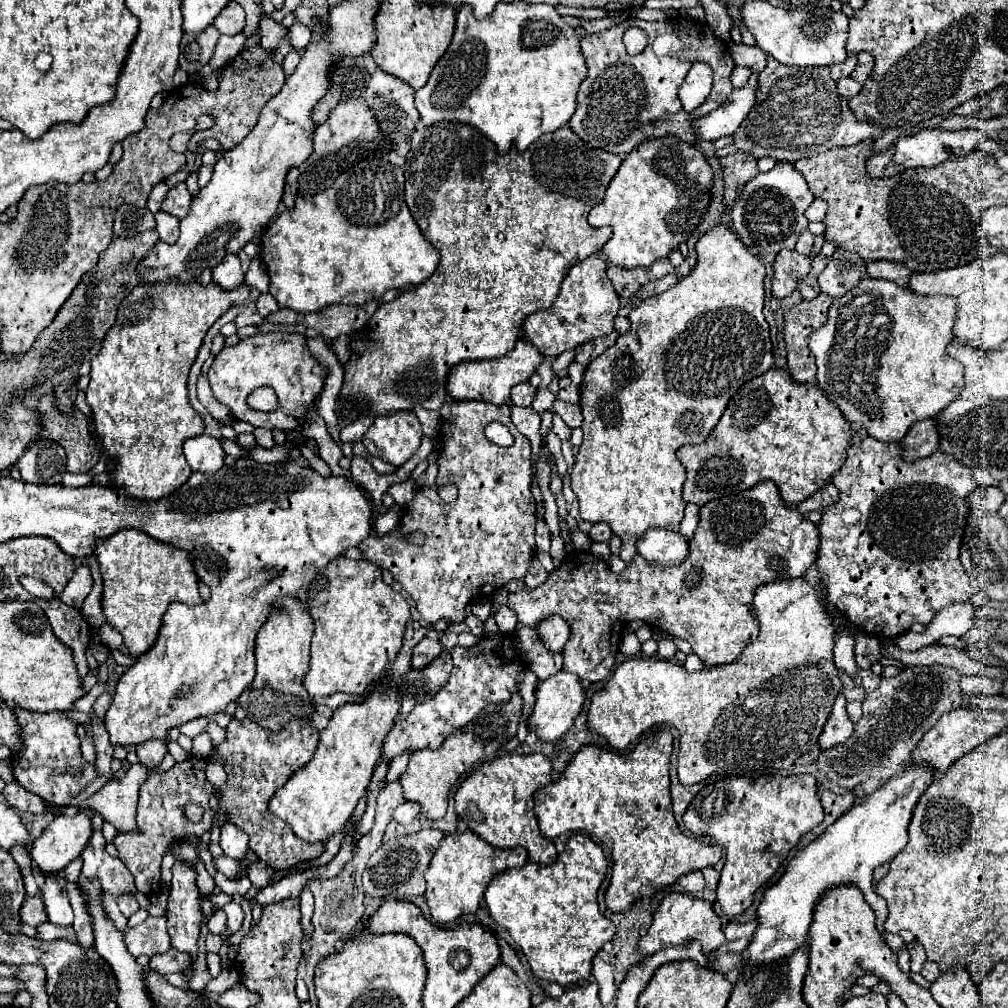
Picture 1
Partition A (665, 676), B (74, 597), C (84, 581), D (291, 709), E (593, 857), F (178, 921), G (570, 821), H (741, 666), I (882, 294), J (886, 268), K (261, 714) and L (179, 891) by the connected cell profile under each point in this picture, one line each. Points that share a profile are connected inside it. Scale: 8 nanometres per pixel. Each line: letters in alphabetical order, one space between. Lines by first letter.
A H
B C
D K
E
F L
G
I
J

